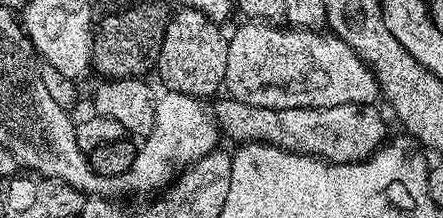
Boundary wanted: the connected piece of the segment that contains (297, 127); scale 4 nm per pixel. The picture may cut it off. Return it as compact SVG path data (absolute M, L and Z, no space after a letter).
M231 98L223 99L215 101L214 117L221 133L235 142L272 144L298 156L327 160L329 164L356 164L368 159L386 140L379 107L370 104L343 104L329 108L263 108Z

